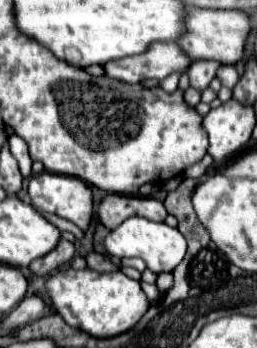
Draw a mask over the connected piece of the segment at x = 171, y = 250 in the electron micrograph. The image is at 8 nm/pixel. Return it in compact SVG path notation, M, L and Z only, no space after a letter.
M130 217L126 219L118 229L110 231L104 239L104 245L110 255L114 257L140 257L148 265L152 273L164 273L164 271L174 271L174 267L184 259L186 255L186 239L184 235L166 225L166 223L156 223L144 217Z

